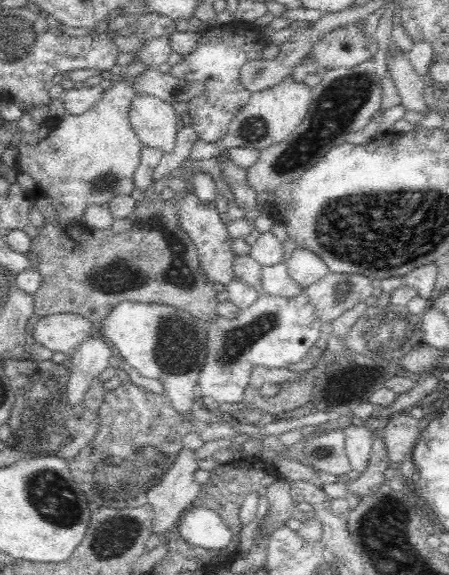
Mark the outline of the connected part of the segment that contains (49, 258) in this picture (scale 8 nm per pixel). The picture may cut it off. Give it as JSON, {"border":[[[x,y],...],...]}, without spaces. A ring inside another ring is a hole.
{"border":[[[156,196],[153,199],[144,199],[143,201],[135,201],[136,208],[134,212],[128,216],[128,218],[114,218],[112,226],[108,230],[93,230],[89,225],[76,226],[74,221],[64,221],[62,223],[48,223],[45,219],[45,227],[39,230],[39,235],[30,240],[32,243],[32,253],[39,256],[41,260],[40,264],[36,267],[39,270],[42,277],[42,284],[38,292],[33,295],[33,313],[38,316],[38,318],[46,318],[50,314],[81,314],[84,315],[84,318],[91,320],[95,326],[100,322],[100,318],[104,318],[112,306],[116,306],[118,302],[130,301],[130,302],[150,302],[150,303],[159,303],[160,305],[168,305],[176,310],[185,310],[188,314],[191,314],[194,318],[208,322],[212,317],[219,317],[216,312],[216,305],[219,304],[221,296],[216,292],[216,283],[208,280],[206,273],[202,270],[202,267],[199,265],[199,258],[197,257],[197,248],[195,244],[191,241],[191,238],[182,230],[182,227],[179,225],[177,210],[176,210],[176,201],[175,200],[165,200],[161,199],[159,196]],[[90,248],[90,256],[96,258],[94,262],[88,262],[84,264],[84,252]],[[68,260],[80,260],[78,268],[76,270],[68,269]]]}

